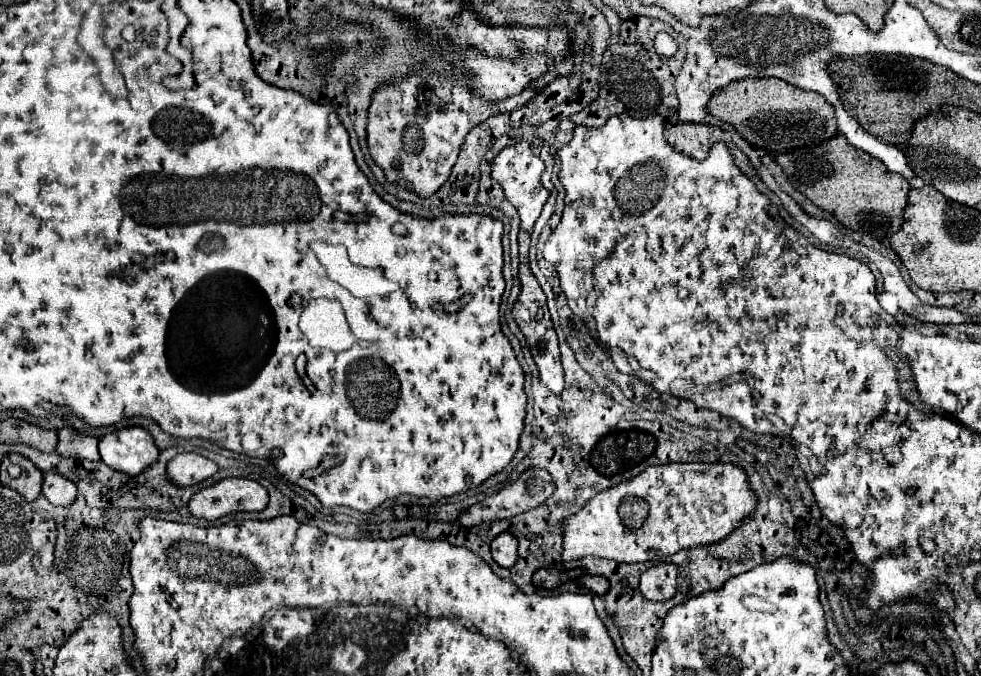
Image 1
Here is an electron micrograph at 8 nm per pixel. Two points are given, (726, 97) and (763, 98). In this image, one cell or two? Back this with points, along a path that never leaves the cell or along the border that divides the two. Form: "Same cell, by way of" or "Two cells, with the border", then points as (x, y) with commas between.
Same cell, by way of (745, 105)

